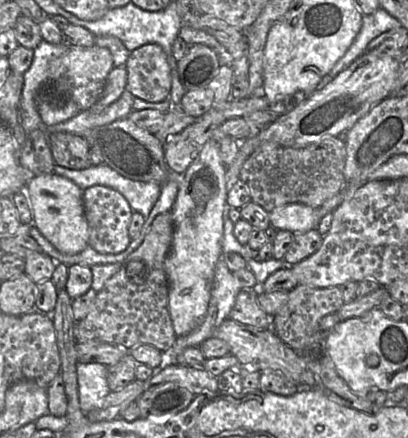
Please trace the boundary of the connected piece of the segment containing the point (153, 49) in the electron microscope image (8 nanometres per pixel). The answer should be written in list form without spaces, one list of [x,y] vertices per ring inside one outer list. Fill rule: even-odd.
[[[145,44],[129,55],[126,63],[126,89],[147,102],[158,103],[170,97],[171,71],[167,56],[158,44]]]

